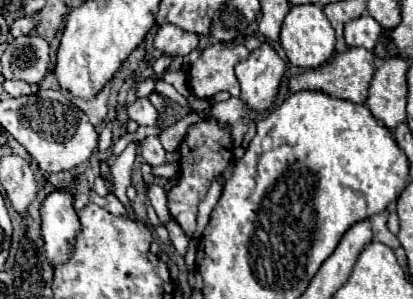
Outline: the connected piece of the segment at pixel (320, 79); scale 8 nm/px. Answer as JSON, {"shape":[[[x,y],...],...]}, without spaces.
{"shape":[[[353,47],[353,49],[347,49],[345,53],[335,55],[333,59],[329,59],[319,69],[311,69],[307,73],[291,77],[289,89],[293,93],[299,91],[299,89],[325,91],[325,93],[329,93],[333,97],[349,99],[353,103],[365,103],[367,101],[367,93],[369,93],[369,83],[373,79],[373,73],[375,73],[375,51],[373,49],[365,49],[365,47]]]}

